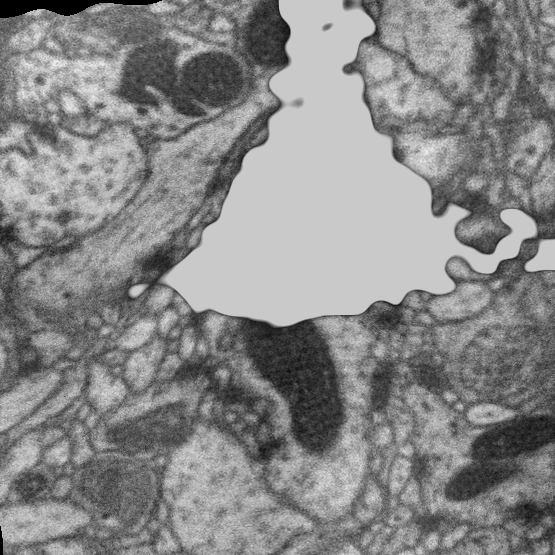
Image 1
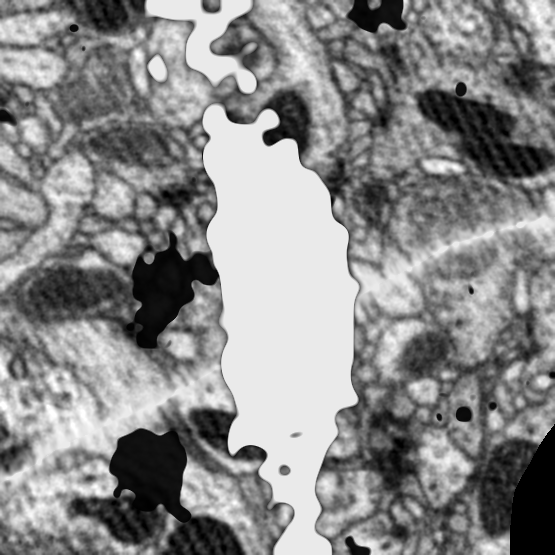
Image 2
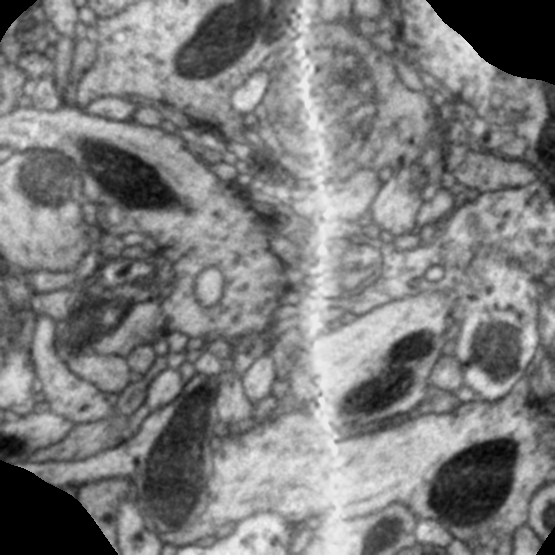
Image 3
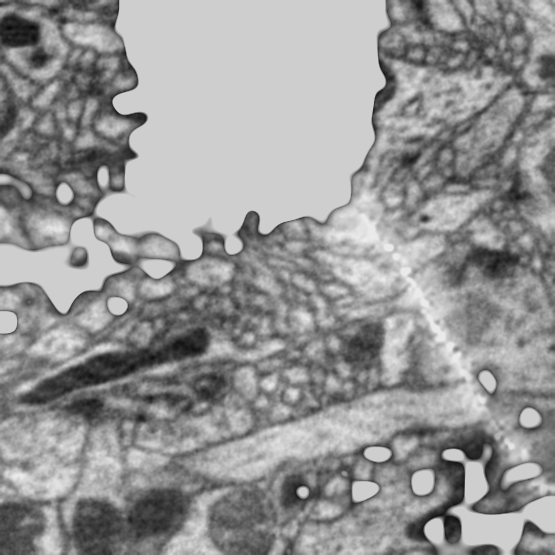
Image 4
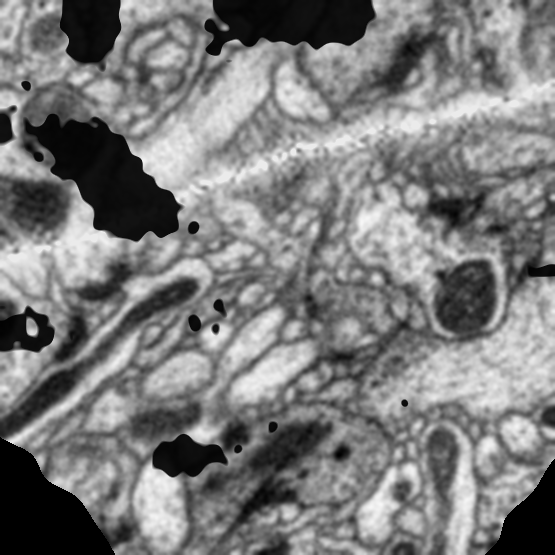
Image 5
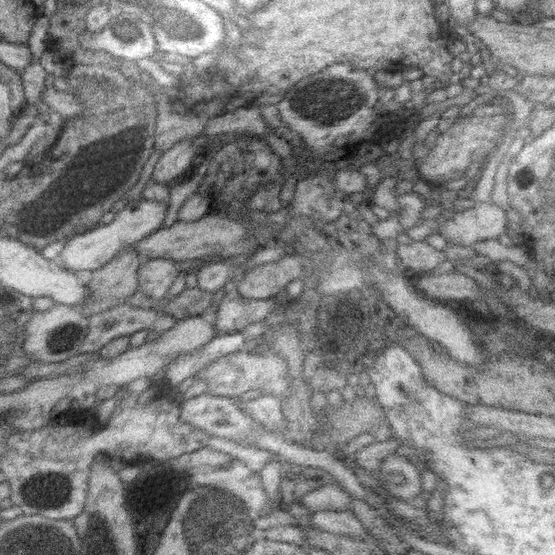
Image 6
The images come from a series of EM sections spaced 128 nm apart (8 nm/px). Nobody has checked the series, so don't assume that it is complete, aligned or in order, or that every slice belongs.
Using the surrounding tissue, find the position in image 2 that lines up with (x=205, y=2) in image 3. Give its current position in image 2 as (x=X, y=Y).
(x=498, y=91)

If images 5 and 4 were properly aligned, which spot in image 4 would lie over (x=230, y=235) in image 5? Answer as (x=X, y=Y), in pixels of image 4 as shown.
(x=268, y=339)

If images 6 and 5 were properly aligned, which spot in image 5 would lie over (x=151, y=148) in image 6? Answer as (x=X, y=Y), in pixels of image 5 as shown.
(x=328, y=405)

